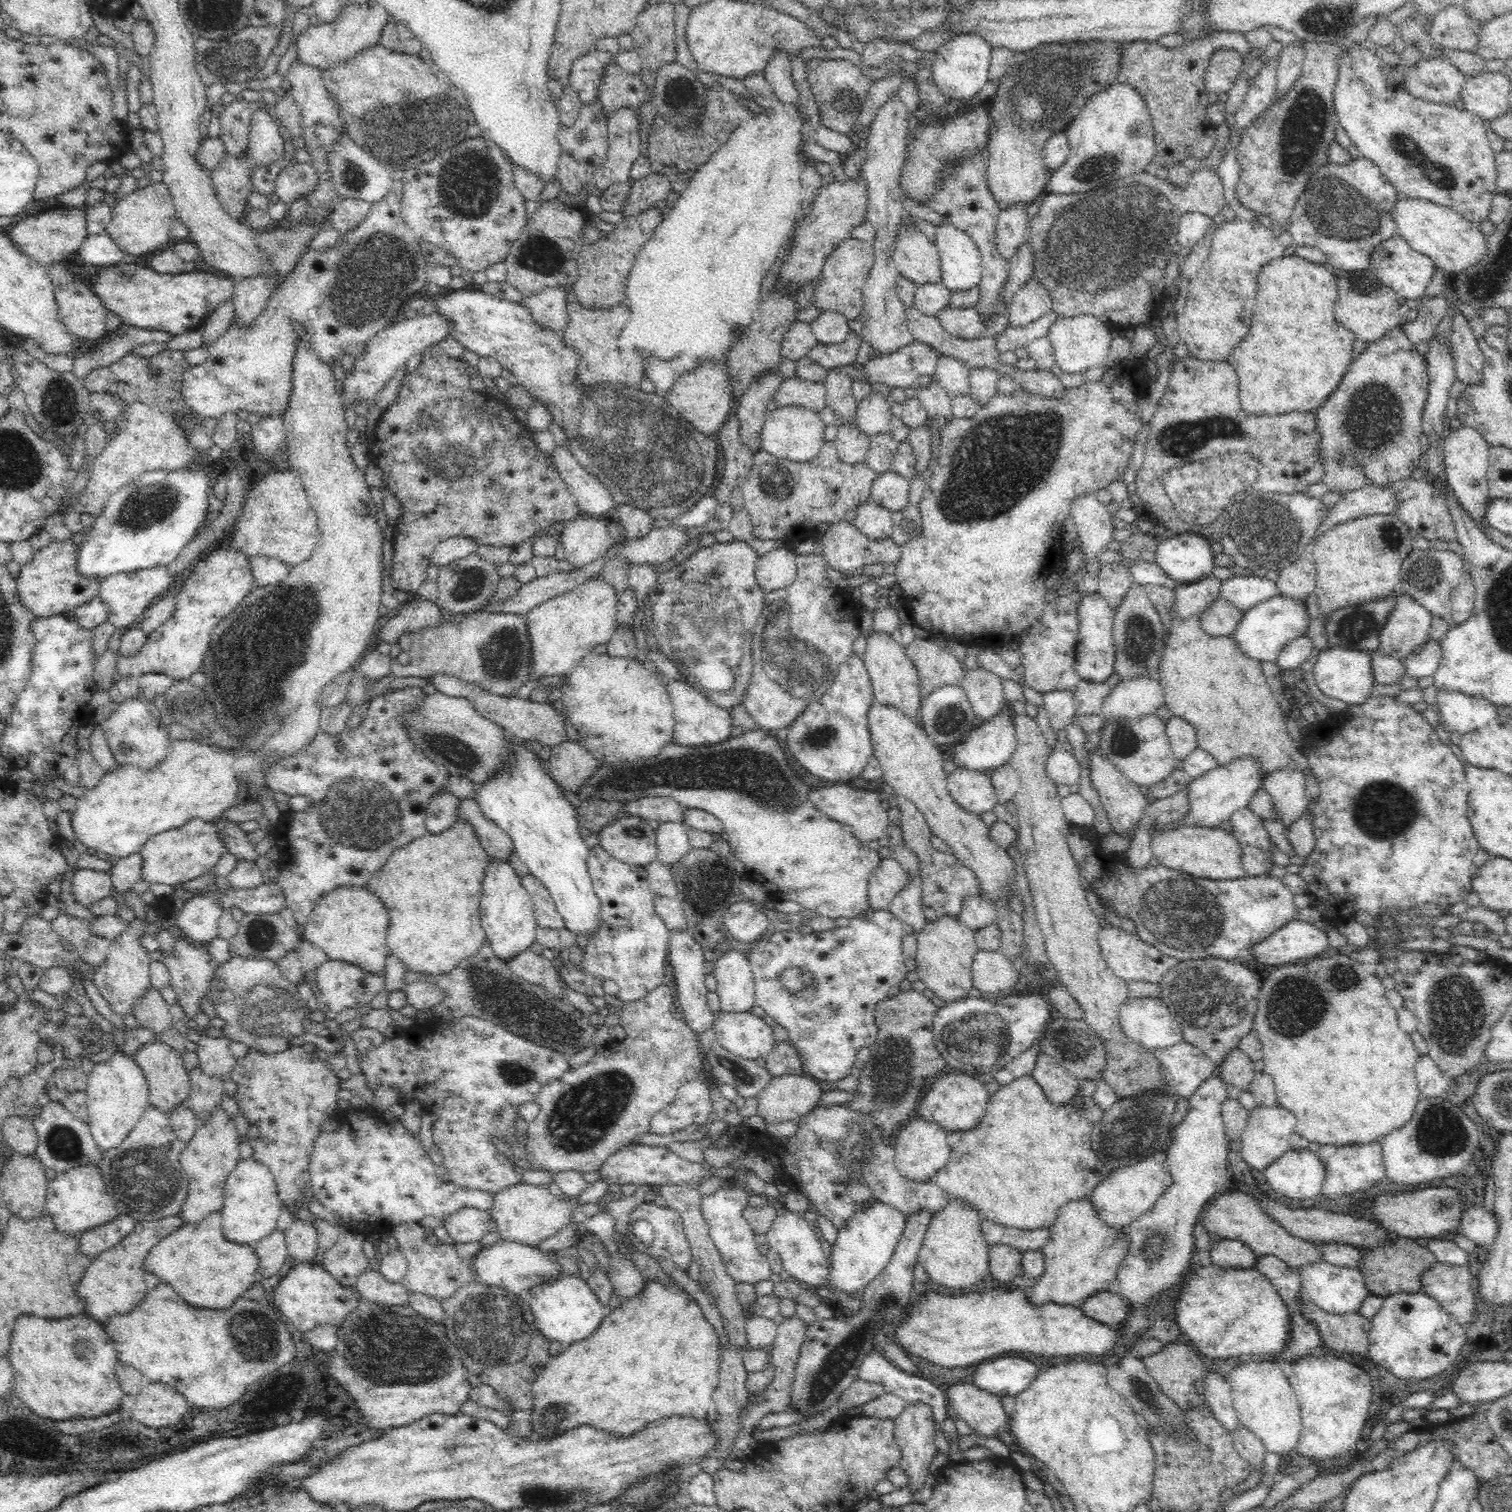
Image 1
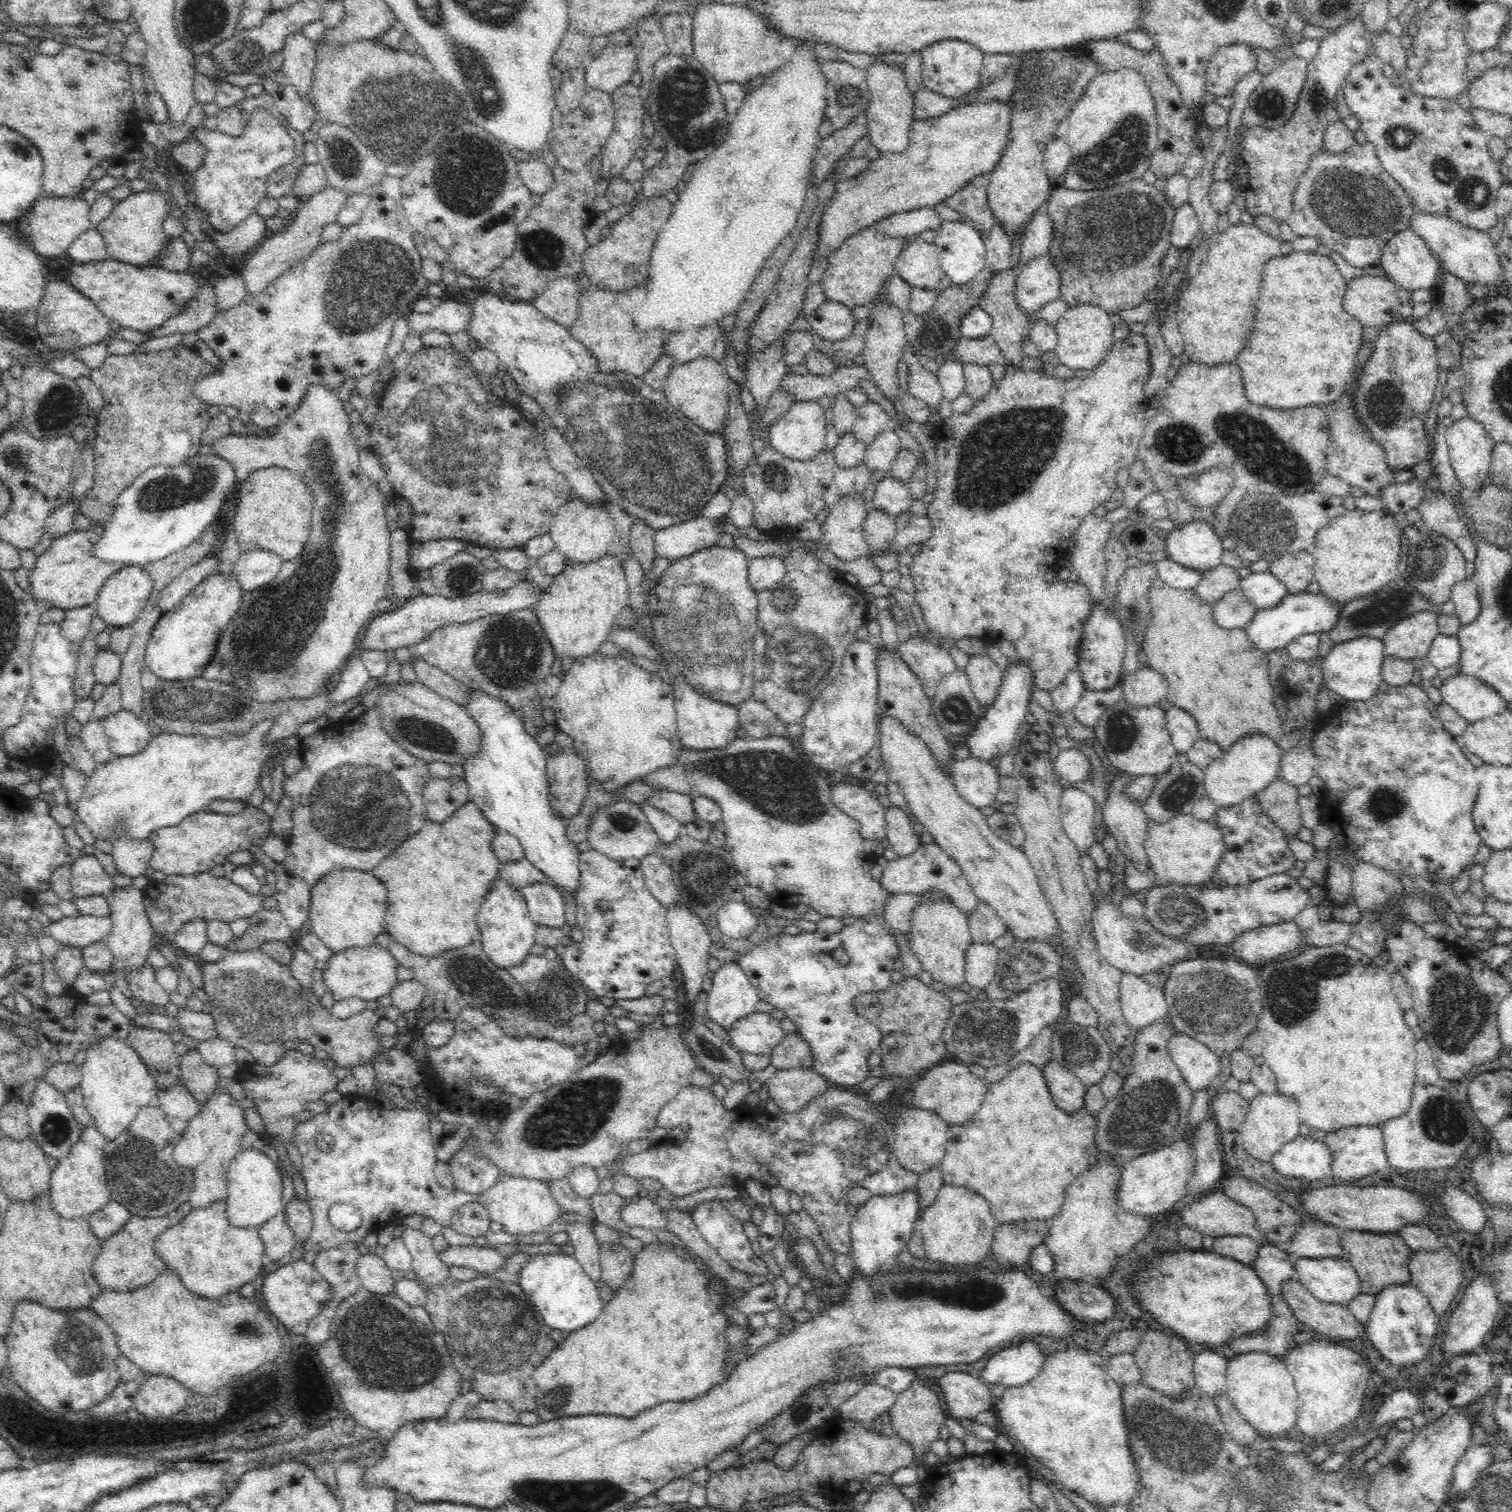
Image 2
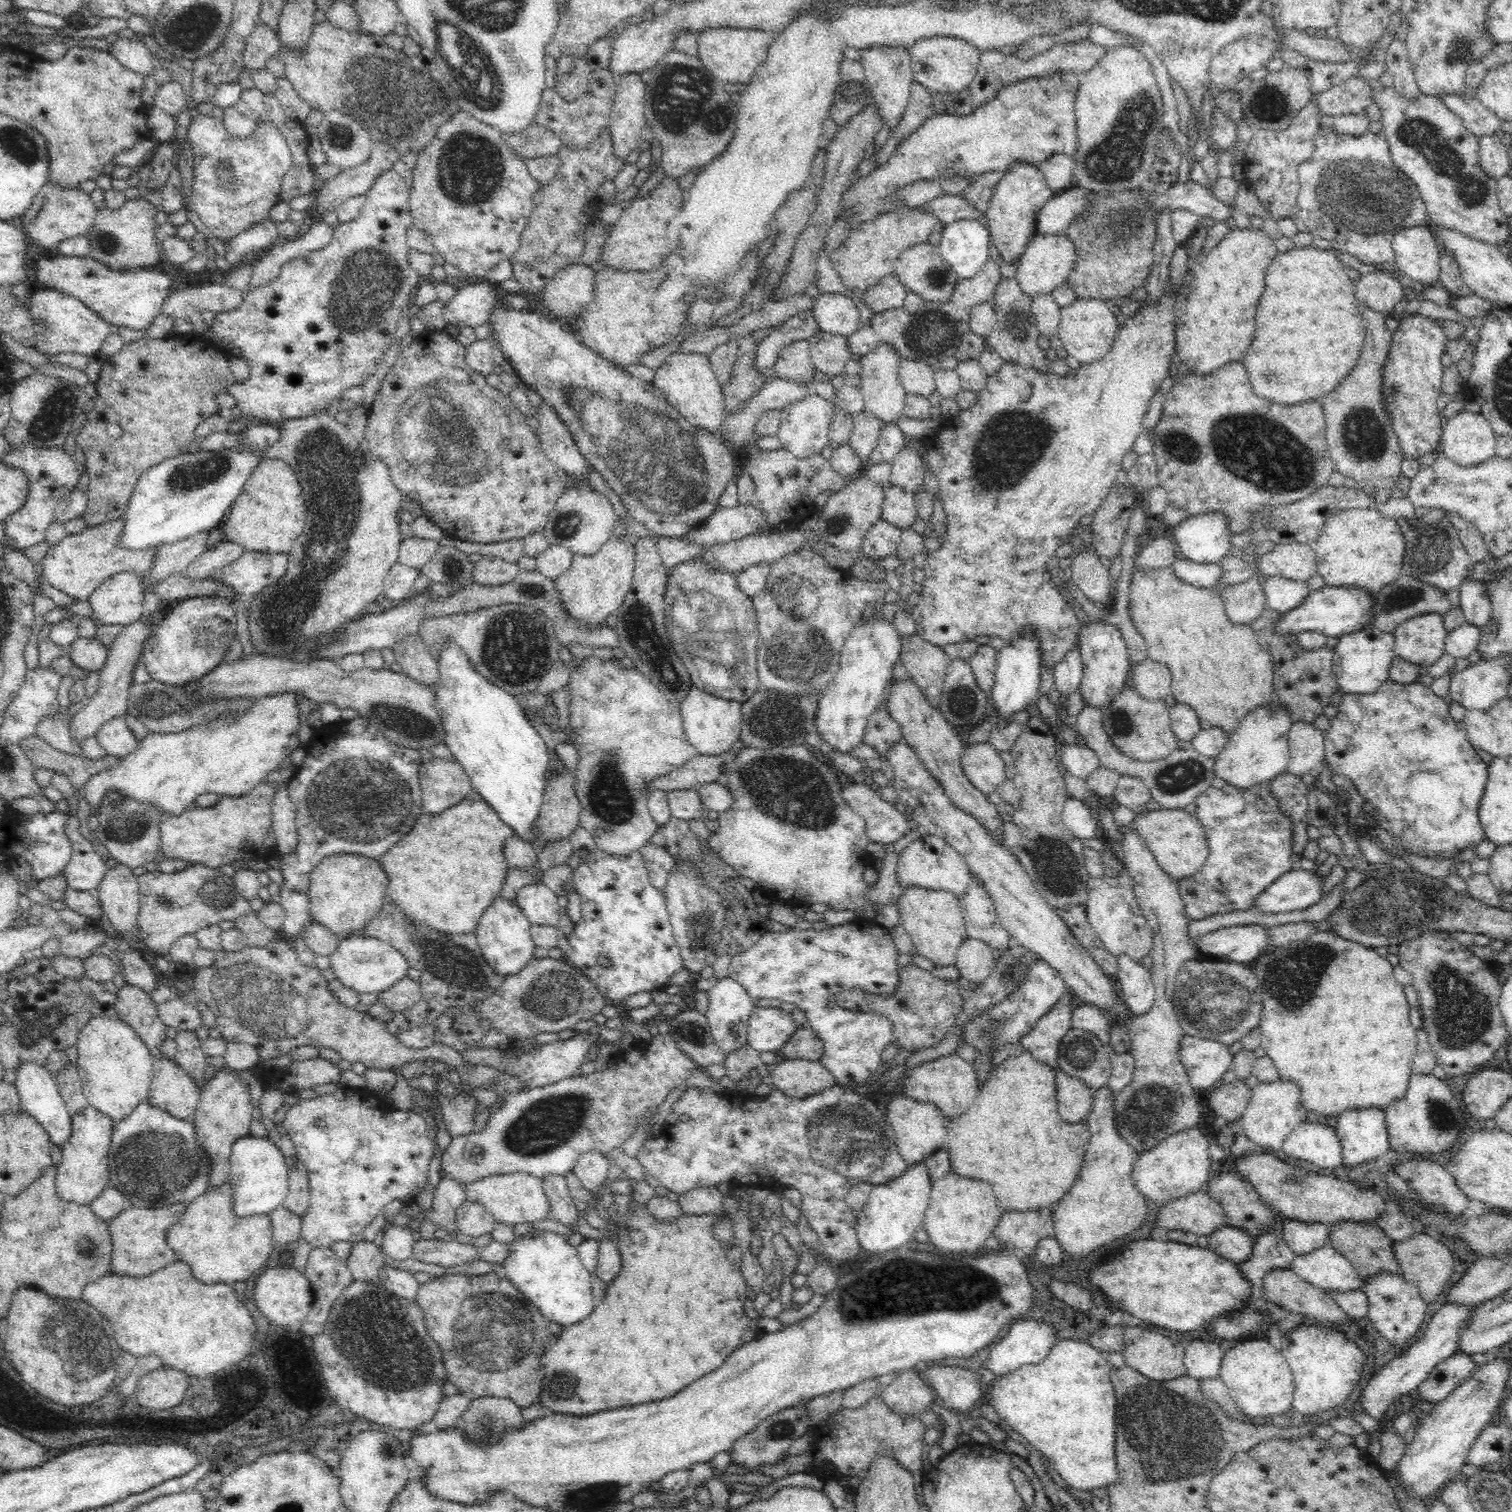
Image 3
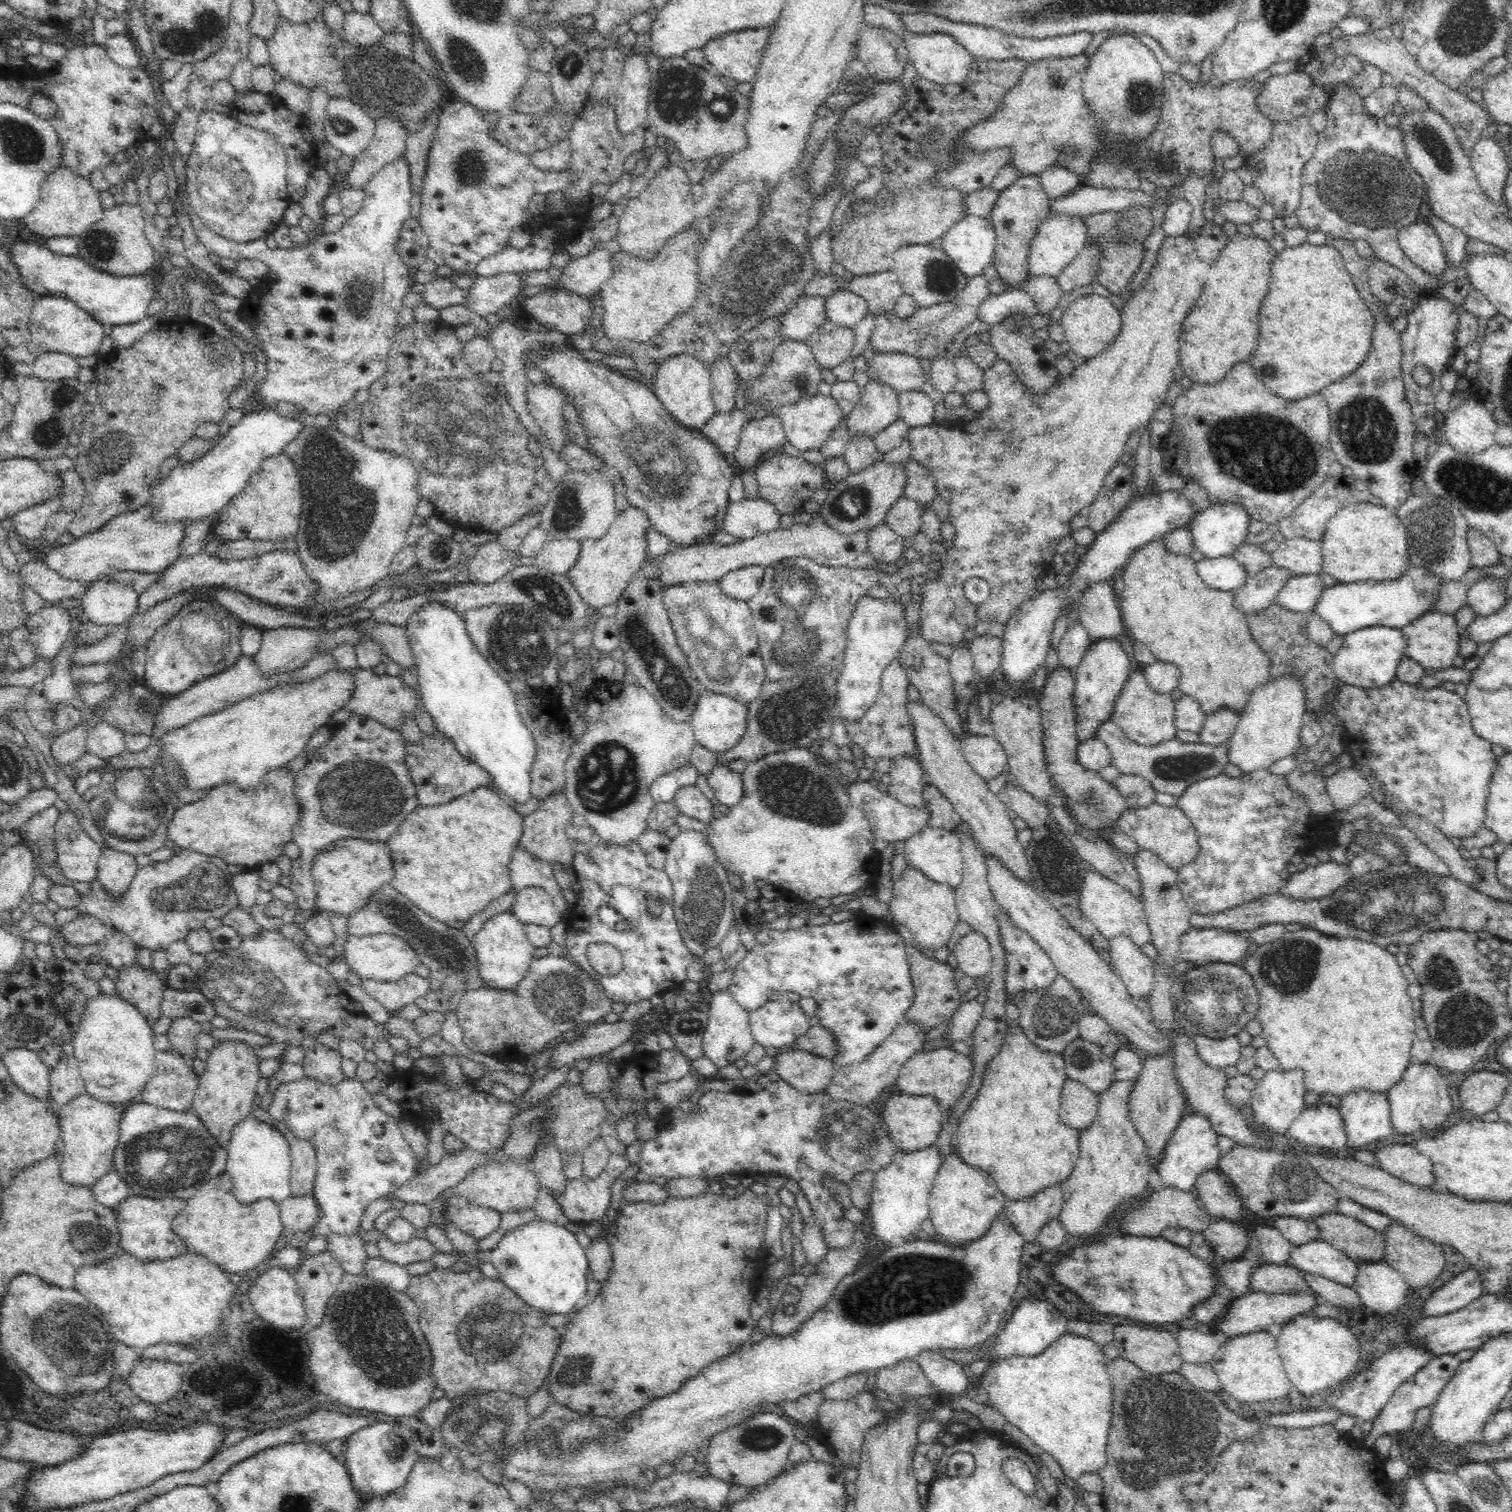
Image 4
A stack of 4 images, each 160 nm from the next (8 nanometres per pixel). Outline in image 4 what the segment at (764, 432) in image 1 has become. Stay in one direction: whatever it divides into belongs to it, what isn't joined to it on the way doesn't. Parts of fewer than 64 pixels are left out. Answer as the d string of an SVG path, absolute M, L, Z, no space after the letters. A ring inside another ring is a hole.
M815 394L795 402L793 405L784 405L773 412L782 423L786 440L800 450L819 450L822 443L830 436L830 433L838 426L842 417L847 416L842 412L840 405L831 396Z

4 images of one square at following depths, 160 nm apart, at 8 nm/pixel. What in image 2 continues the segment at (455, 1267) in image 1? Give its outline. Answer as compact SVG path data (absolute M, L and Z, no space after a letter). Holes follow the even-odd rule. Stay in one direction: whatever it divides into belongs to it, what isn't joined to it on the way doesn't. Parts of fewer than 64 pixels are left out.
M401 1220L396 1222L401 1226L401 1239L411 1254L411 1269L416 1275L415 1280L424 1282L426 1287L438 1286L450 1277L450 1267L443 1263L434 1251L431 1237L424 1235L420 1229L412 1229Z

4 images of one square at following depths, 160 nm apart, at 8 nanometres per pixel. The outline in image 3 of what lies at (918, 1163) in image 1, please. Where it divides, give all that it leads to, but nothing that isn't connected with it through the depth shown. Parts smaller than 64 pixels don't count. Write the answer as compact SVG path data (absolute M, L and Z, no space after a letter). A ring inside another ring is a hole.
M902 1094L888 1104L888 1123L894 1129L895 1143L907 1166L925 1162L930 1154L945 1144L948 1136L948 1119L931 1102L920 1102Z

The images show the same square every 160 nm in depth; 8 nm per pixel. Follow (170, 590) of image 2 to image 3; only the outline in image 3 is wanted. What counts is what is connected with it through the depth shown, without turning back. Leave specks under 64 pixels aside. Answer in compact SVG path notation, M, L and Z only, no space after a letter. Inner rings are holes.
M223 539L197 556L194 562L185 568L183 575L192 580L209 579L216 570L238 560L243 552L244 548L239 544Z

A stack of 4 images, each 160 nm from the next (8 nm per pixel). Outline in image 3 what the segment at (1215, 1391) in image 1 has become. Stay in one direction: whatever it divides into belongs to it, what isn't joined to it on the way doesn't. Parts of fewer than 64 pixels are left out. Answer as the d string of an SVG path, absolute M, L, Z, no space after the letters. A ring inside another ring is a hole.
M1204 1340L1182 1341L1184 1345L1184 1364L1187 1374L1192 1378L1216 1378L1220 1374L1220 1362L1224 1352L1219 1344Z

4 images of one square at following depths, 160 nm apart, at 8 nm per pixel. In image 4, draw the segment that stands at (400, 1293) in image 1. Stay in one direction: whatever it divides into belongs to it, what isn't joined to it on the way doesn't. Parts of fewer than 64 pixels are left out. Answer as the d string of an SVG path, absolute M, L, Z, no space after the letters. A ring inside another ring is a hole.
M326 1234L327 1249L340 1261L344 1272L354 1275L365 1274L368 1253L364 1249L364 1239L358 1234Z

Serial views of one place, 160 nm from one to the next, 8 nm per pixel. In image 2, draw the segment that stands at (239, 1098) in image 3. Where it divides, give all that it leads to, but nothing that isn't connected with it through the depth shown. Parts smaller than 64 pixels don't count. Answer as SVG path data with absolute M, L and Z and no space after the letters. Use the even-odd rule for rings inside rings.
M226 1089L214 1090L208 1102L201 1106L201 1112L191 1118L173 1150L175 1162L190 1168L194 1174L194 1185L187 1202L193 1209L225 1200L229 1166L238 1151L243 1148L240 1143L247 1129L244 1110L240 1107L238 1100L231 1097L229 1093Z

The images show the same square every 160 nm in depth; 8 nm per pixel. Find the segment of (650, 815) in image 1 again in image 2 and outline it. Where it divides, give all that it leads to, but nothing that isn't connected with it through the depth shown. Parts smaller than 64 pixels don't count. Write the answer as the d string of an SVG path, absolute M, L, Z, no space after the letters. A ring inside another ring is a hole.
M660 790L651 794L645 802L673 816L678 822L681 822L682 826L697 819L693 807L693 798L687 794L680 794L671 790Z

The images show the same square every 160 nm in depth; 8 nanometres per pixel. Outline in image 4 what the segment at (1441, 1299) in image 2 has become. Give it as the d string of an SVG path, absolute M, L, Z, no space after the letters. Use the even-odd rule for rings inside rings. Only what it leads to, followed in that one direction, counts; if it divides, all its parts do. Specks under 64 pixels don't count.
M1393 1222L1383 1231L1384 1233L1384 1260L1396 1269L1411 1288L1425 1288L1432 1284L1447 1264L1444 1248L1412 1232L1402 1223Z

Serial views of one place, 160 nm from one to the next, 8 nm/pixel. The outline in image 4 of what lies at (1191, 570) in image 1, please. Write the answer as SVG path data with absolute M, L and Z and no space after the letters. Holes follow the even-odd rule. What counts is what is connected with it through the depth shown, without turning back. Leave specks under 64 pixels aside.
M1238 503L1209 505L1189 522L1196 550L1206 558L1231 555L1244 543L1251 518Z

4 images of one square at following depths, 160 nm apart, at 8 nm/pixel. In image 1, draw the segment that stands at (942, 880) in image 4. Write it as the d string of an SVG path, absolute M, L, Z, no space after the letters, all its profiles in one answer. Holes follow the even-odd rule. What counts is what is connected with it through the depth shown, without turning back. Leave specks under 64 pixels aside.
M891 856L882 859L870 875L867 897L870 910L888 910L895 896L909 883L909 874ZM966 896L958 919L974 931L990 924L998 924L998 913L996 906L984 896Z

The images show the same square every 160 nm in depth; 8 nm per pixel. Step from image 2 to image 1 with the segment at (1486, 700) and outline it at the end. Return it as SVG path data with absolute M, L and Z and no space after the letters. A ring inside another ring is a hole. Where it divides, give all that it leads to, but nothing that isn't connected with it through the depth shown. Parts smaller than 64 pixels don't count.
M1438 690L1436 696L1435 709L1440 717L1437 727L1445 738L1450 731L1463 735L1498 717L1498 707L1484 698L1474 698L1457 690Z

